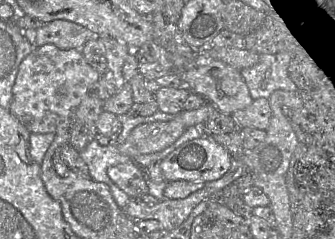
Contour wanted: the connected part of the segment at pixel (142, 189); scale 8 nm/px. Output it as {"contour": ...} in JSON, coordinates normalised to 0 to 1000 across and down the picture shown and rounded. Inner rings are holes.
{"contour":[[[400,674],[331,695],[322,736],[340,770],[391,828],[442,812],[439,715]]]}

